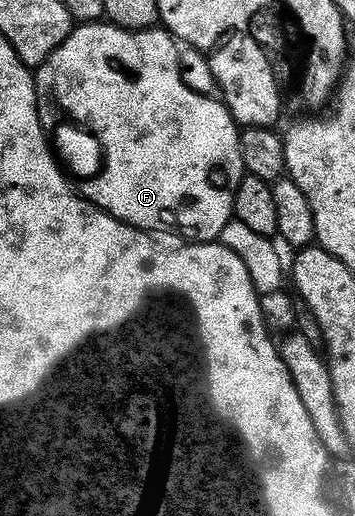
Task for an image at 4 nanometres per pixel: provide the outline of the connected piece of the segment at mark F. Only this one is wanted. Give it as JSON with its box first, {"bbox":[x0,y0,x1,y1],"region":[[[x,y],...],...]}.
{"bbox":[34,21,245,243],"region":[[[97,21],[95,23],[80,23],[79,25],[73,26],[72,32],[64,38],[62,45],[58,45],[58,49],[54,49],[54,53],[50,53],[50,57],[46,57],[46,61],[40,64],[39,67],[35,68],[34,78],[36,80],[36,102],[42,105],[42,111],[45,116],[48,115],[53,119],[53,124],[66,125],[66,123],[72,123],[72,127],[81,127],[93,131],[96,134],[96,139],[100,142],[100,151],[104,154],[104,164],[99,164],[98,170],[93,175],[82,175],[78,179],[78,190],[81,195],[84,196],[88,202],[93,203],[96,207],[100,207],[105,211],[107,215],[112,215],[118,221],[123,223],[129,223],[132,227],[136,227],[140,231],[146,231],[149,233],[160,233],[156,231],[177,231],[181,236],[179,237],[184,241],[191,241],[194,243],[211,243],[219,240],[222,229],[228,223],[228,220],[233,218],[232,206],[234,205],[234,193],[238,189],[240,179],[245,175],[244,162],[242,161],[242,153],[240,152],[240,133],[238,130],[238,124],[235,119],[232,118],[232,114],[229,113],[227,107],[224,106],[223,102],[219,98],[211,99],[208,95],[203,95],[200,91],[195,91],[194,88],[188,87],[186,80],[180,76],[180,55],[176,52],[178,43],[175,38],[167,30],[161,29],[159,26],[150,27],[147,31],[127,31],[125,27],[115,27],[114,24],[107,21]]]}

